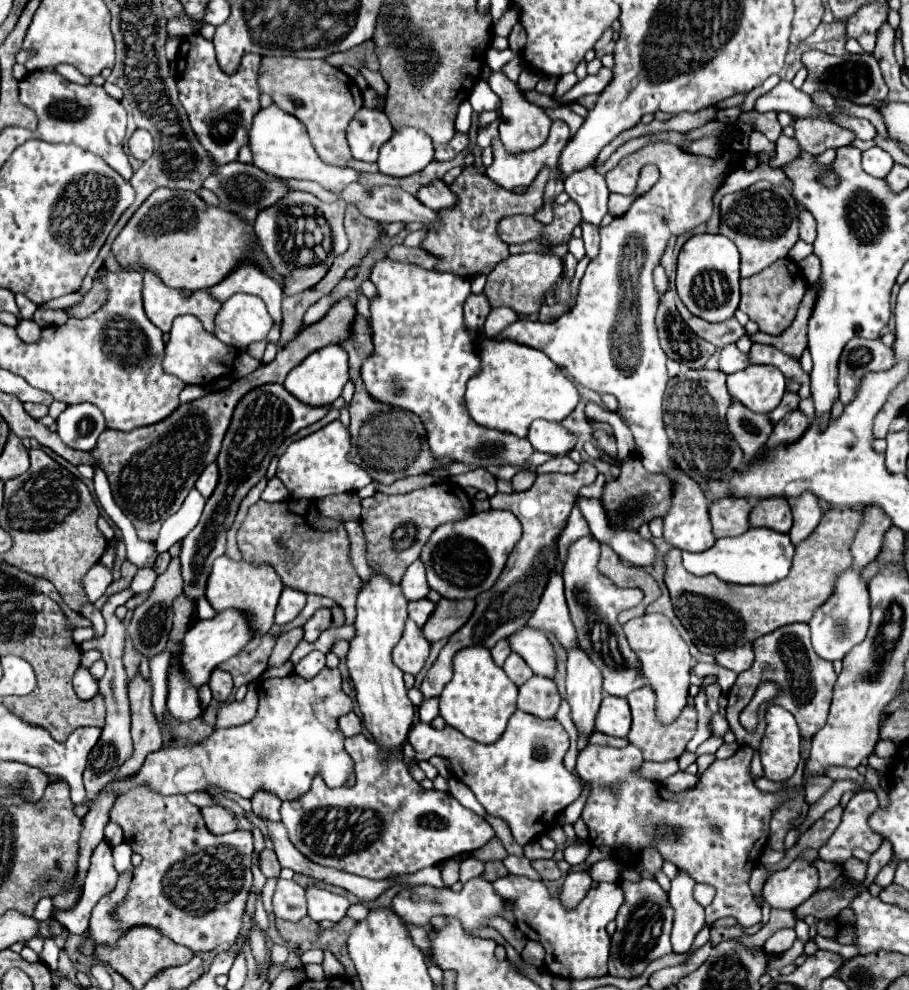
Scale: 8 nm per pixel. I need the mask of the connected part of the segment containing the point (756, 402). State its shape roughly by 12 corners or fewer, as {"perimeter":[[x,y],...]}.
{"perimeter":[[747,366],[727,376],[729,394],[769,414],[783,398],[779,368]]}

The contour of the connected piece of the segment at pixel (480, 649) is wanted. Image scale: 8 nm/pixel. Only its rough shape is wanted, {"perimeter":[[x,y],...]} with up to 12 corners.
{"perimeter":[[485,646],[455,654],[441,716],[475,742],[501,738],[517,686]]}

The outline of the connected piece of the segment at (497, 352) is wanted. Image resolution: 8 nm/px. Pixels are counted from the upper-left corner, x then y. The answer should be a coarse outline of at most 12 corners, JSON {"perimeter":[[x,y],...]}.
{"perimeter":[[483,338],[465,408],[525,438],[561,422],[575,384],[535,348]]}

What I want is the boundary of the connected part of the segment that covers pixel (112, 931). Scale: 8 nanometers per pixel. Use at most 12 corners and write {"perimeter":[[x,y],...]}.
{"perimeter":[[121,872],[117,888],[101,898],[89,932],[97,944],[119,940],[111,908],[123,900],[133,874]]}

